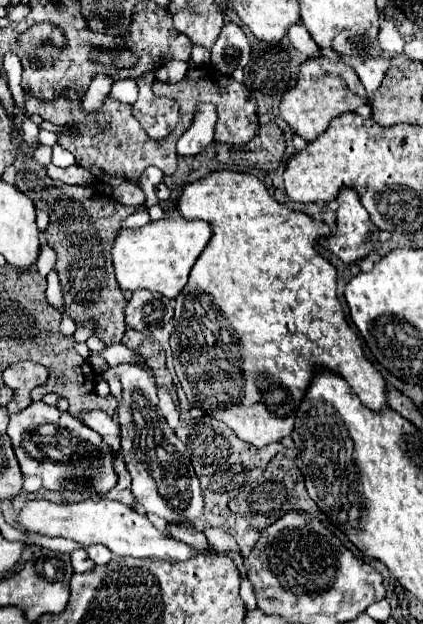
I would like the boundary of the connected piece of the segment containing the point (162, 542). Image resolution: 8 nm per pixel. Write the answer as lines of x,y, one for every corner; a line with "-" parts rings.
93,497
93,499
79,501
79,503
69,503
69,505
53,503
53,501
47,501
47,499
31,499
17,513
17,523
23,529
31,531
31,533
39,533
39,535
47,535
47,537
71,539
71,541
79,543
81,547
101,543
107,549
111,549
113,555
159,557
159,559
165,559
165,561
171,561
171,563
187,561
187,559
195,557
195,555
199,555
189,545
161,533
147,519
147,515
141,515
135,509
131,509
131,507
127,507
127,505
119,503
119,501
111,501
107,497

